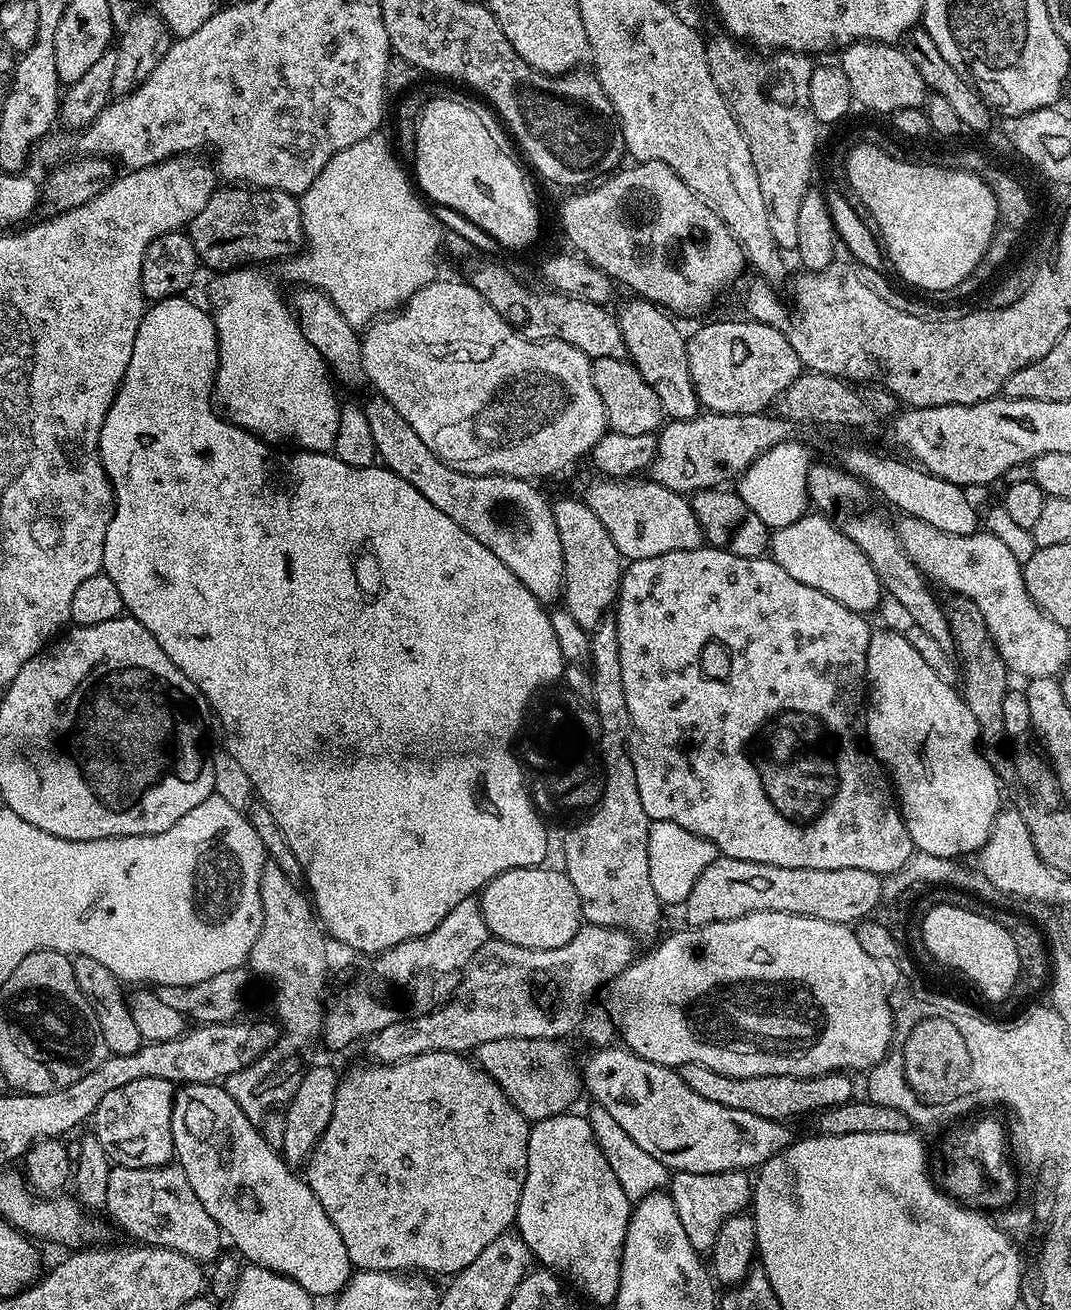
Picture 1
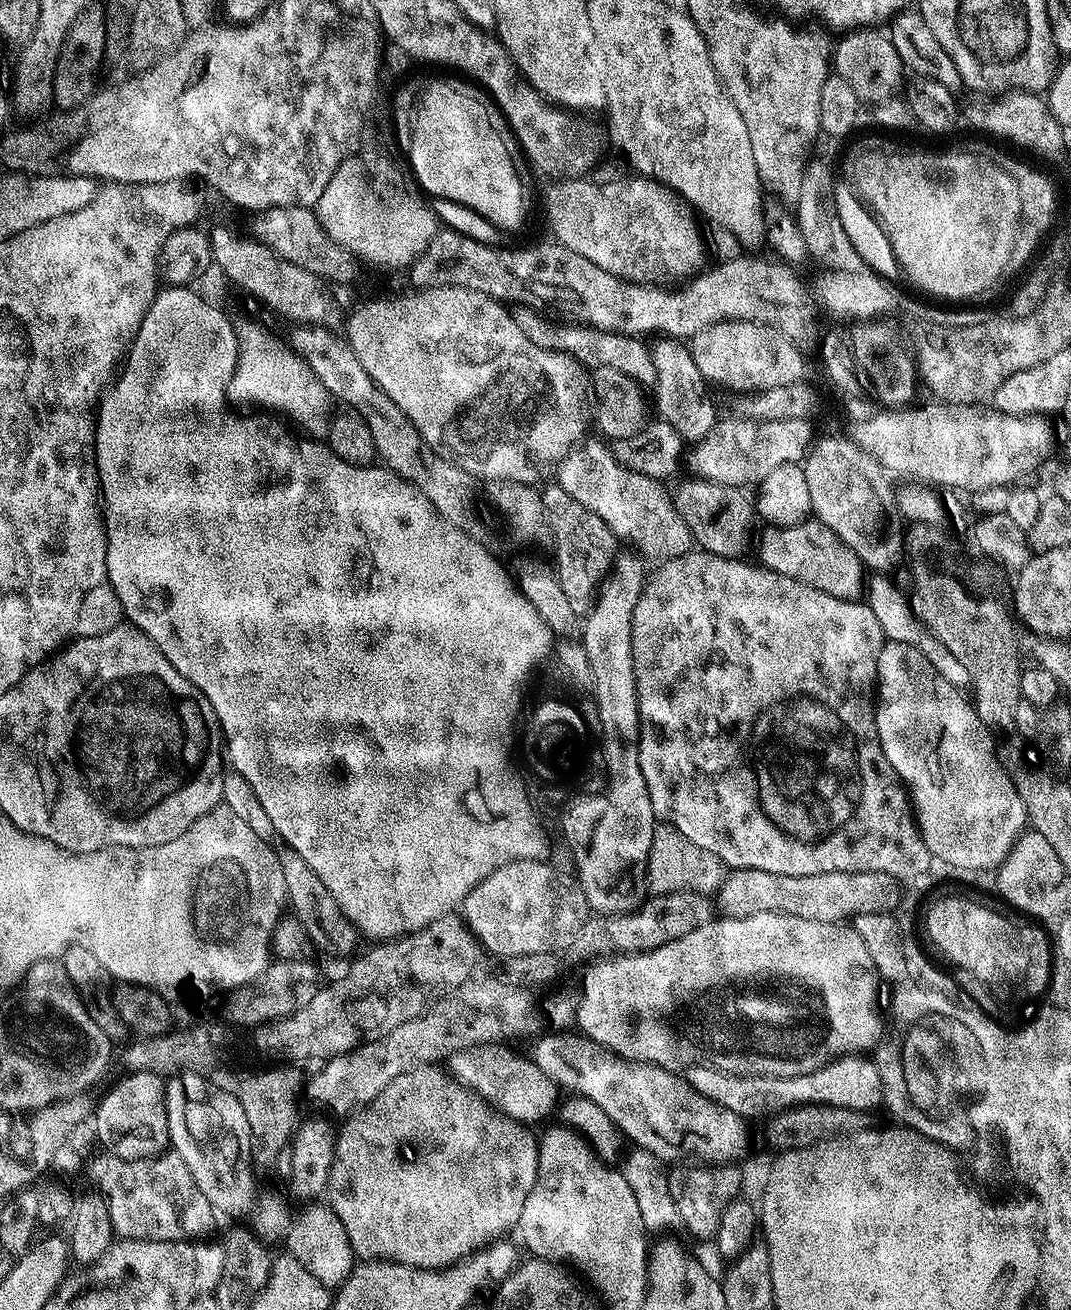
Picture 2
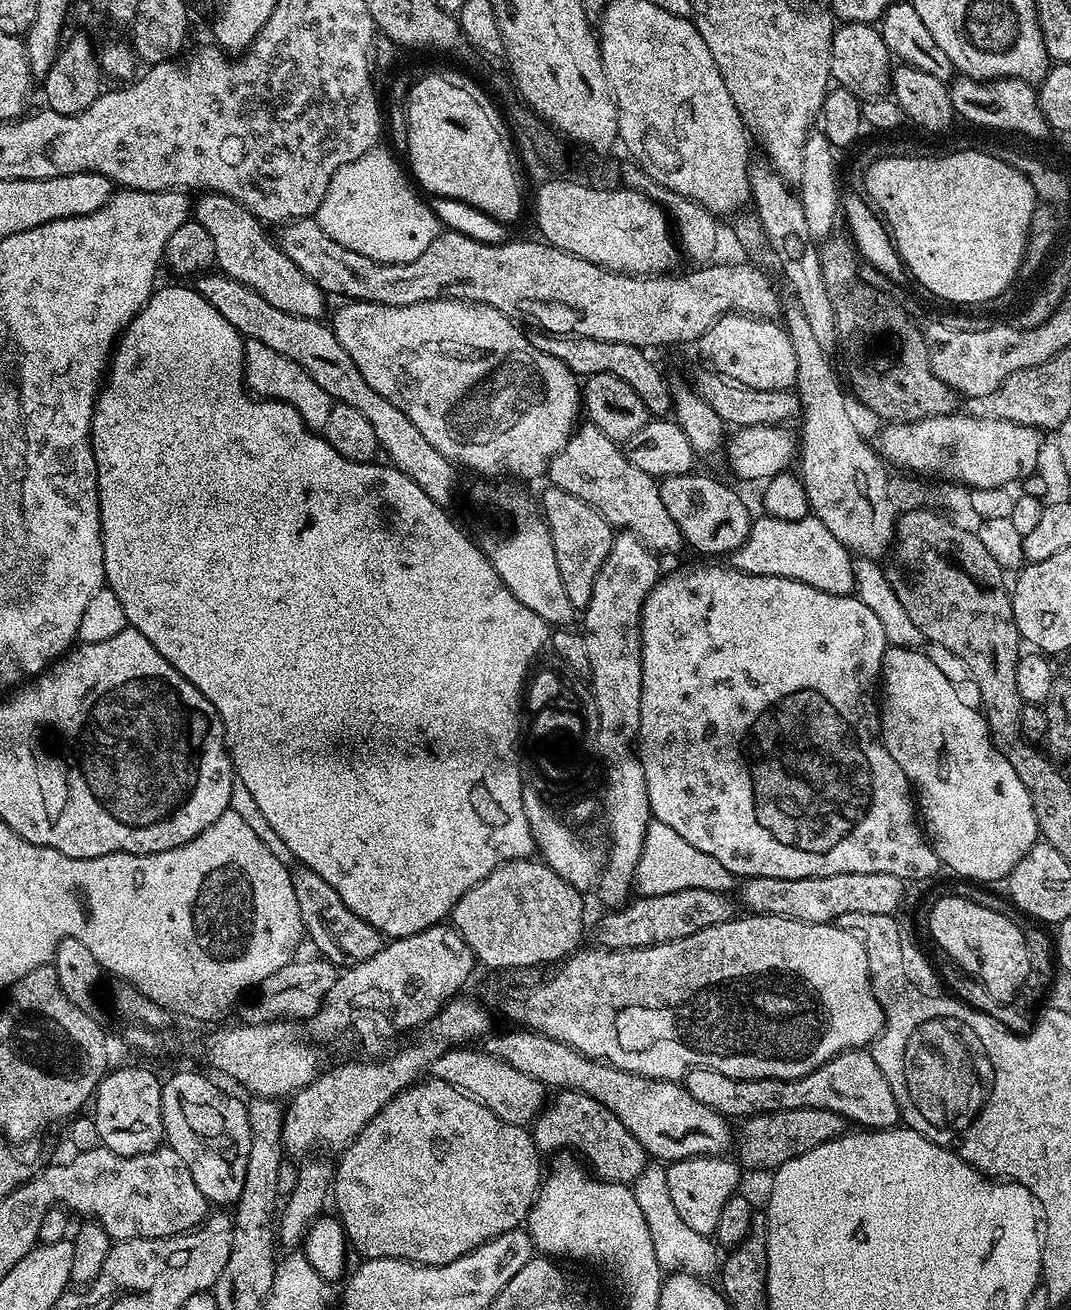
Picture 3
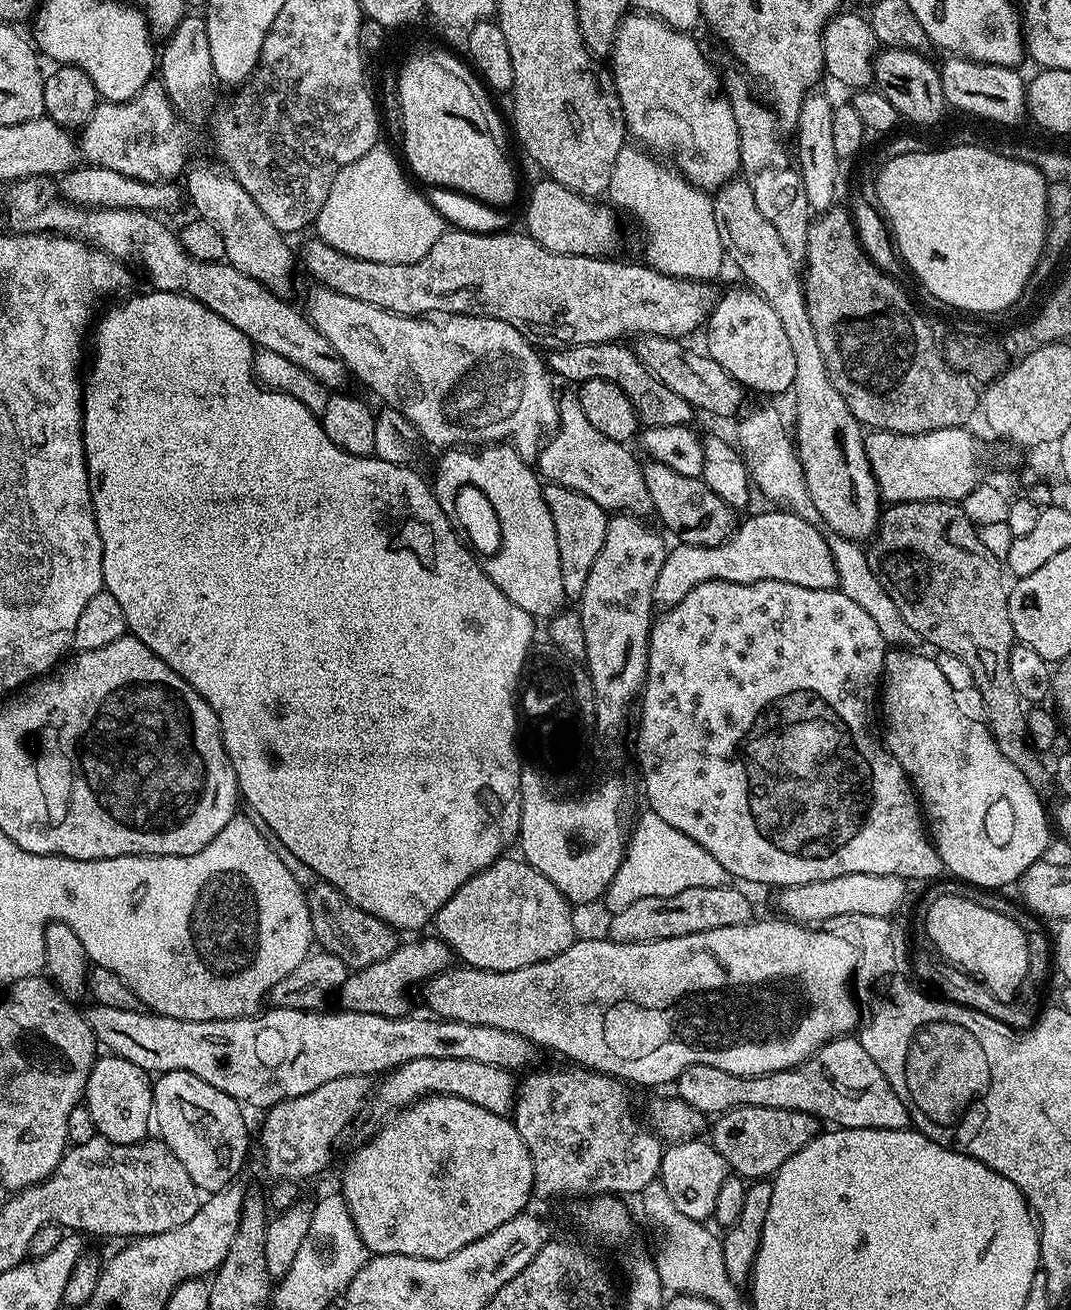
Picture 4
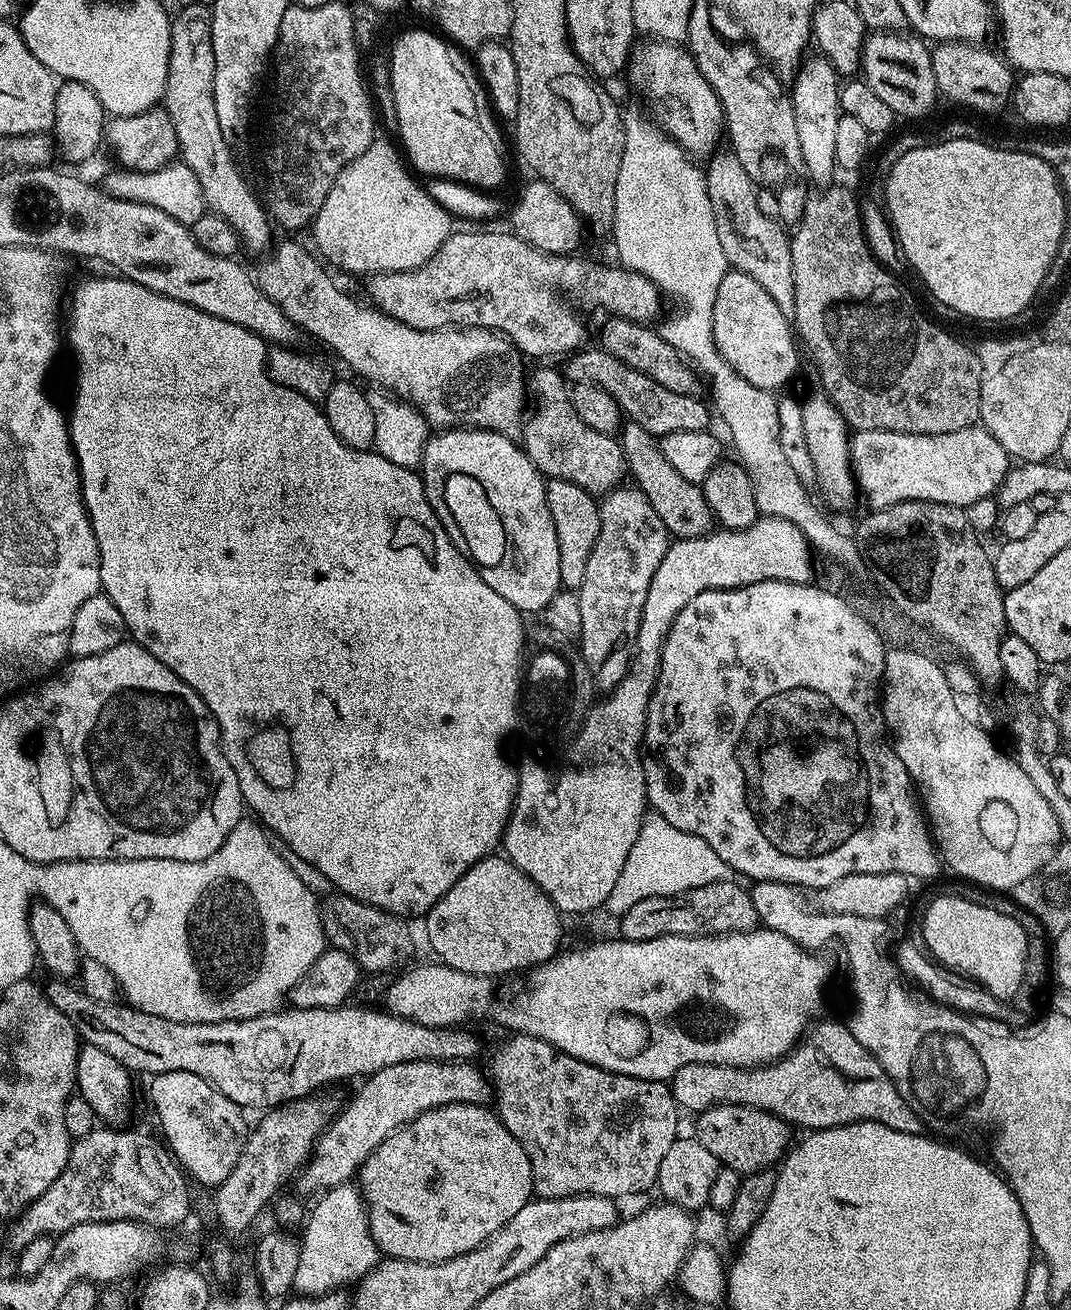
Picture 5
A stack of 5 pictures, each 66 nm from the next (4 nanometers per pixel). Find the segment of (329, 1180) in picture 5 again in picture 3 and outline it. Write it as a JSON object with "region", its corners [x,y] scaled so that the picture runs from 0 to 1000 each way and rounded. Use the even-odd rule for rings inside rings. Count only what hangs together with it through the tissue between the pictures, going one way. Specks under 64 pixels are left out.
{"region":[[[427,798],[414,803],[401,814],[402,821],[437,834],[472,856],[489,858],[496,856],[509,845],[509,827],[500,824],[495,820],[487,820],[487,817],[480,817],[480,814],[461,808],[457,803],[444,800],[445,799]]]}

